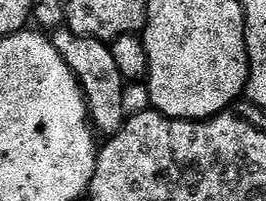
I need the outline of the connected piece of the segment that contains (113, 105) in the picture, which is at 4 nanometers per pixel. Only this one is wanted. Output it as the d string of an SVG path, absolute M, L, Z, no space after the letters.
M67 29L51 32L50 38L54 49L62 53L62 61L70 65L70 69L80 80L80 88L83 89L84 99L88 103L88 117L93 128L101 136L104 134L104 137L115 135L126 118L124 113L126 80L122 77L122 73L118 73L118 65L114 62L111 46L103 39L87 39Z

